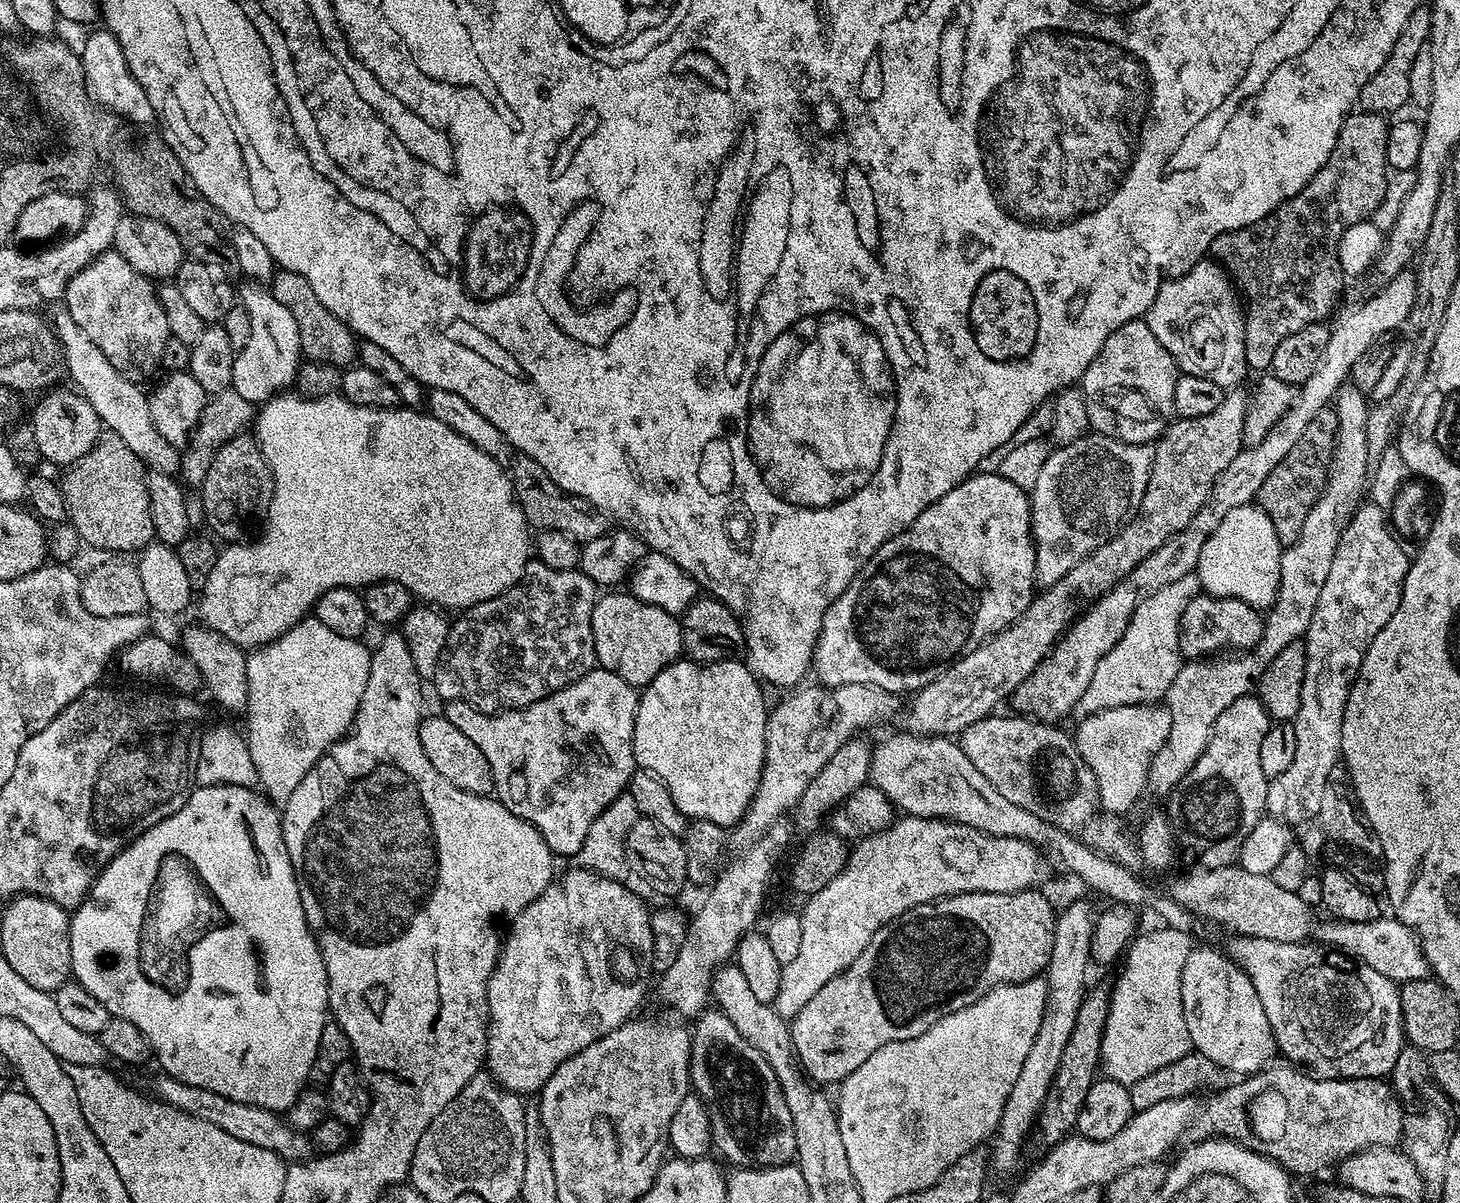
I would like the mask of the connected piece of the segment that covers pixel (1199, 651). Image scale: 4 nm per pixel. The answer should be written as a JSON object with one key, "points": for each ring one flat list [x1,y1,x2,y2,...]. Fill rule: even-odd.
{"points":[[1201,594,1195,596,1182,610,1180,619,1181,657,1188,660,1212,658,1225,650,1247,650,1264,636,1264,616,1261,609,1250,606,1238,598,1218,598]]}

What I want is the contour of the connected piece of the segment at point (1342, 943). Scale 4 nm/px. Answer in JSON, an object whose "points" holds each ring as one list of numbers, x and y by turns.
{"points":[[1381,915,1378,920,1370,922,1346,922,1335,918,1324,918,1314,928,1314,936,1319,943,1338,952,1353,956,1355,960,1366,962,1378,974,1386,974,1386,978,1395,980,1397,985,1408,984,1411,980,1427,980,1430,969,1420,939,1412,929,1391,915]]}

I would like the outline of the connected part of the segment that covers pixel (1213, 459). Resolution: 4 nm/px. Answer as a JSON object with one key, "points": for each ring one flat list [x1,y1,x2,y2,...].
{"points":[[1237,386,1235,388,1227,389,1222,398,1222,403,1216,407,1211,414,1205,414,1202,418,1190,418,1189,420,1177,419,1175,422,1169,423,1168,427,1164,429,1164,435,1159,440,1155,441,1154,447,1156,453,1154,454,1154,462,1152,463,1152,469,1150,470,1150,482,1146,482,1146,494,1142,494,1142,502,1138,506,1138,510,1132,517,1130,517,1127,524,1120,529,1116,535,1111,536,1102,546,1098,546,1092,551,1089,556,1078,562,1078,566,1074,566,1074,570,1070,570,1062,577,1058,582,1047,585,1039,594,1033,595,1030,606,1026,606,1026,610,1018,617,1018,619,1010,625,1009,628,1004,628,996,636,990,637,985,644,978,646,978,650,974,650,970,654,966,654,958,662,954,662,946,669,942,675,938,678,934,678,934,682,930,682,924,688,921,688,919,692,915,693,911,697,912,705,907,705,906,711,903,713,902,721,904,720,905,726,903,726,909,733,916,733,918,736,945,736,955,737,957,734,962,733,974,722,978,722,982,718,993,715,997,711,996,708,1000,703,1007,701,1011,697,1012,693,1016,691,1016,688,1026,682,1026,678,1030,678,1030,674,1040,665,1048,656,1048,653,1052,651,1057,640,1064,635,1066,627,1069,625,1070,619,1073,617,1072,608,1068,603,1071,602,1075,596,1088,596,1087,598,1099,598,1104,595,1105,592,1109,592,1119,580,1125,580,1133,570,1137,568,1144,559,1150,554,1154,554,1154,550,1158,550,1158,546,1162,546,1170,538,1174,538,1174,534,1178,534,1182,530,1186,530,1186,526,1190,526,1190,518,1194,518,1194,514,1198,514,1198,510,1208,500,1208,495,1212,493,1212,487,1216,479,1222,474,1222,470,1226,470,1226,466,1230,466,1230,462,1234,462,1234,458,1245,447,1244,435,1242,434,1242,422,1246,420,1246,406,1248,405,1249,393,1243,392,1243,387]]}

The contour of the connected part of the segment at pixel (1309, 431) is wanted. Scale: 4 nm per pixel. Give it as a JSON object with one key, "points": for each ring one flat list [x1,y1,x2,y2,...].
{"points":[[1335,407,1318,410,1318,414,1314,414,1314,418,1306,426,1306,431,1298,437,1298,442,1294,442,1290,454,1286,454,1286,458,1282,458,1282,462,1278,462,1278,466,1274,466,1270,474,1266,474,1266,482,1262,482,1258,503,1274,522,1274,534,1278,534,1278,542,1282,546,1298,542,1298,534,1302,530,1302,522,1306,522,1306,514,1310,514,1328,483,1337,434,1338,414]]}

